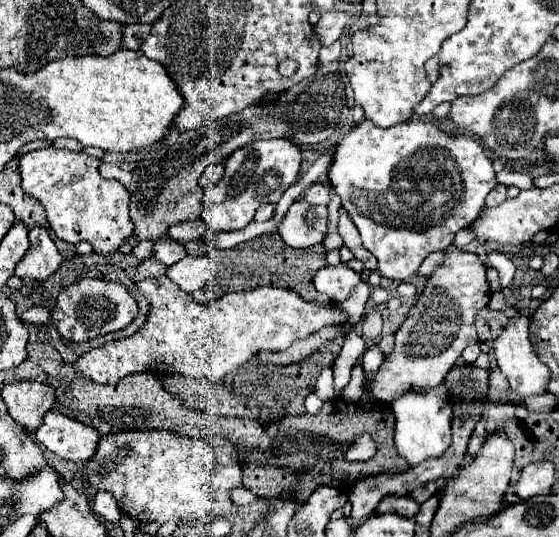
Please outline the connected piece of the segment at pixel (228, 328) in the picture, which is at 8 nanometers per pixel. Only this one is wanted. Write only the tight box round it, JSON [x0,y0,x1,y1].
[75,275,347,383]

